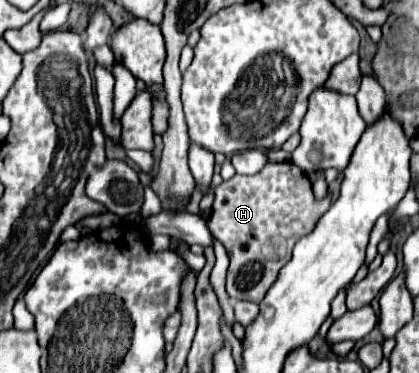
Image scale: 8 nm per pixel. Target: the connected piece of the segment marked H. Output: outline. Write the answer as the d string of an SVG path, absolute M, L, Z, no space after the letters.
M267 163L255 175L235 175L223 181L219 189L215 187L213 213L207 225L225 245L231 259L227 295L233 301L263 301L279 269L291 259L293 245L311 233L329 205L329 197L319 203L315 201L307 175L293 163Z

